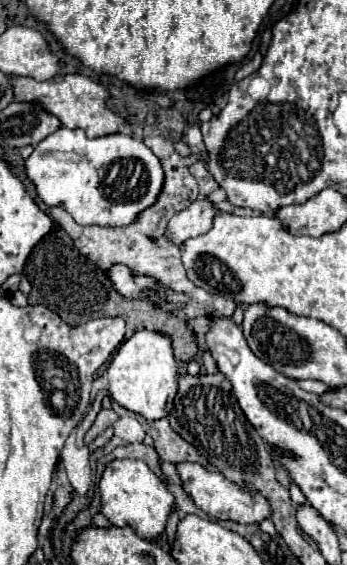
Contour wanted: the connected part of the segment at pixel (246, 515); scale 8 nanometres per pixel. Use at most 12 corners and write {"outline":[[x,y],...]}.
{"outline":[[194,463],[176,465],[184,491],[210,517],[258,525],[260,493]]}

